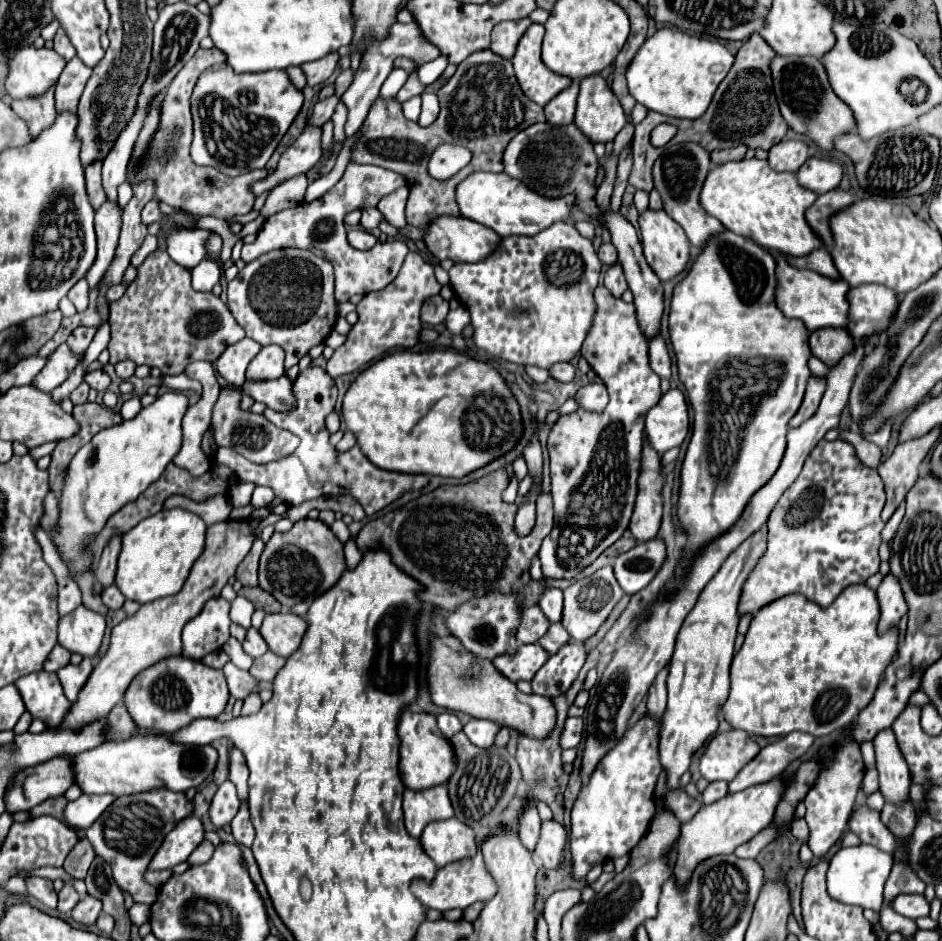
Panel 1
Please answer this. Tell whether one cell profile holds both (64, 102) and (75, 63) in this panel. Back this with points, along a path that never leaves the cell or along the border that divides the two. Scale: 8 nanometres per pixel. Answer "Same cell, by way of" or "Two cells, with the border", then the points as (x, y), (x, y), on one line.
Same cell, by way of (79, 78)

